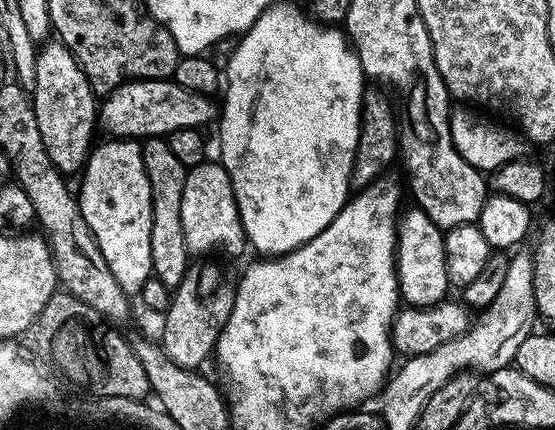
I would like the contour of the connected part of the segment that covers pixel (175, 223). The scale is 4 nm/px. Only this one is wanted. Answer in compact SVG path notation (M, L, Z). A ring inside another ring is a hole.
M150 137L144 140L141 148L143 153L143 165L147 169L147 181L151 181L151 265L153 266L153 275L156 276L159 281L163 283L167 288L175 289L185 279L186 271L190 270L191 252L187 249L187 237L183 237L183 217L180 215L180 211L183 210L183 185L185 184L185 168L175 157L175 153L171 153L171 145L168 138L165 137Z

